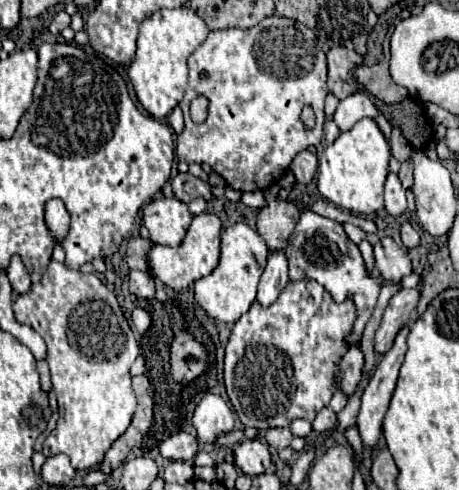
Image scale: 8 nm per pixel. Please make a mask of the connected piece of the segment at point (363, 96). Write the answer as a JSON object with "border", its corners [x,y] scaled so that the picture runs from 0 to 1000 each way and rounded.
{"border":[[[780,186],[754,202],[741,206],[732,231],[728,231],[728,247],[736,251],[741,267],[758,267],[767,263],[784,243],[793,239],[819,239],[824,222],[810,210],[806,194],[793,186]]]}

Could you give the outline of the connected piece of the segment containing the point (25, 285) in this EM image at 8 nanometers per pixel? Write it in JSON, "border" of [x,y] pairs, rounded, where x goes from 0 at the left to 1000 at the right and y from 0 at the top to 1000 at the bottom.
{"border":[[[31,524],[31,529],[22,533],[22,545],[17,545],[17,569],[22,569],[26,590],[31,590],[35,598],[52,602],[52,598],[65,594],[65,582],[70,582],[70,573],[65,573],[65,557],[57,553],[52,537],[44,533],[44,524]]]}

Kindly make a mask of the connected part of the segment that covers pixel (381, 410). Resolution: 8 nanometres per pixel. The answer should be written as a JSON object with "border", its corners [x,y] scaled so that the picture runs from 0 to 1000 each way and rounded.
{"border":[[[880,667],[867,680],[858,708],[832,729],[824,753],[806,769],[802,790],[793,794],[776,867],[780,867],[784,892],[789,892],[789,904],[797,916],[819,916],[819,908],[824,908],[832,855],[845,839],[845,822],[850,822],[850,810],[854,810],[858,790],[863,790],[867,757],[871,757],[871,745],[880,737],[885,688],[889,688],[889,667]]]}

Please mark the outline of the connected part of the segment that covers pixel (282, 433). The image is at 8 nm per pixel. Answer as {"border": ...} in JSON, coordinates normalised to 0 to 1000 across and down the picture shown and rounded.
{"border":[[[584,876],[584,884],[580,884],[580,900],[584,900],[584,908],[593,912],[593,916],[619,916],[619,912],[627,912],[632,908],[632,900],[636,900],[636,884],[632,884],[632,876]]]}

